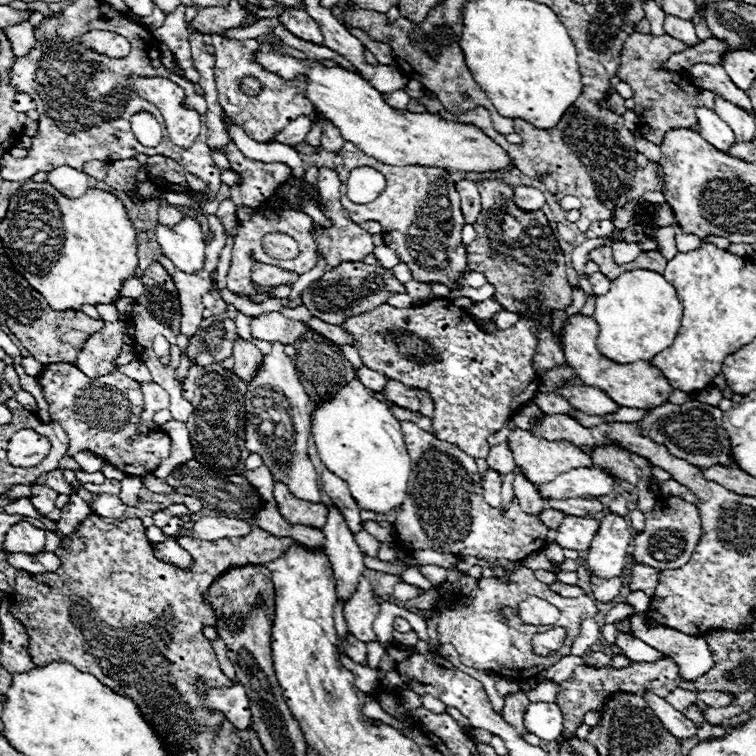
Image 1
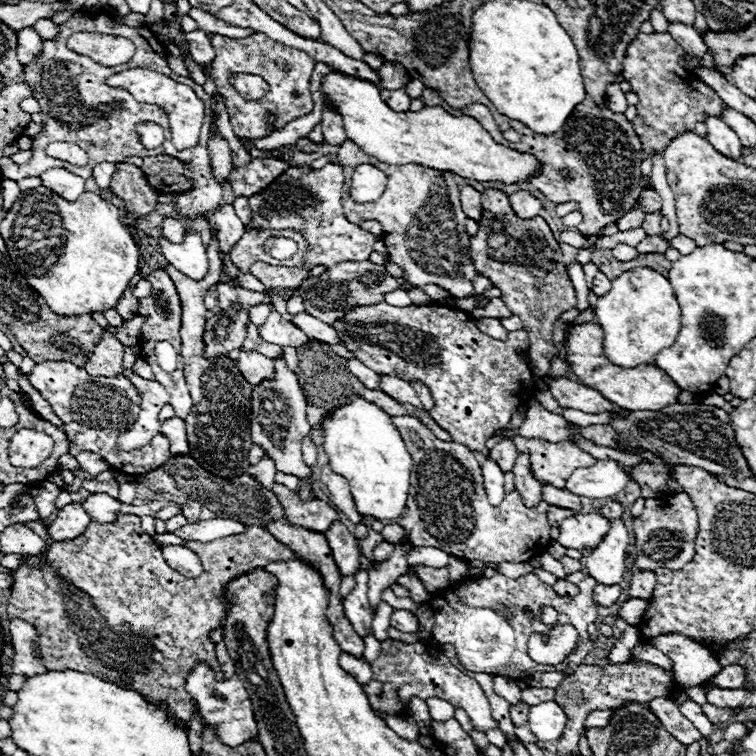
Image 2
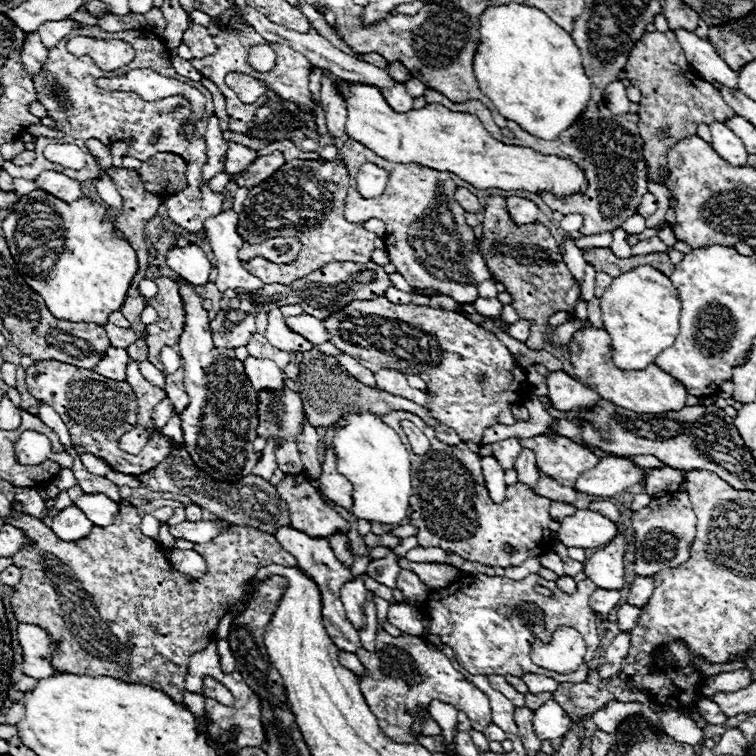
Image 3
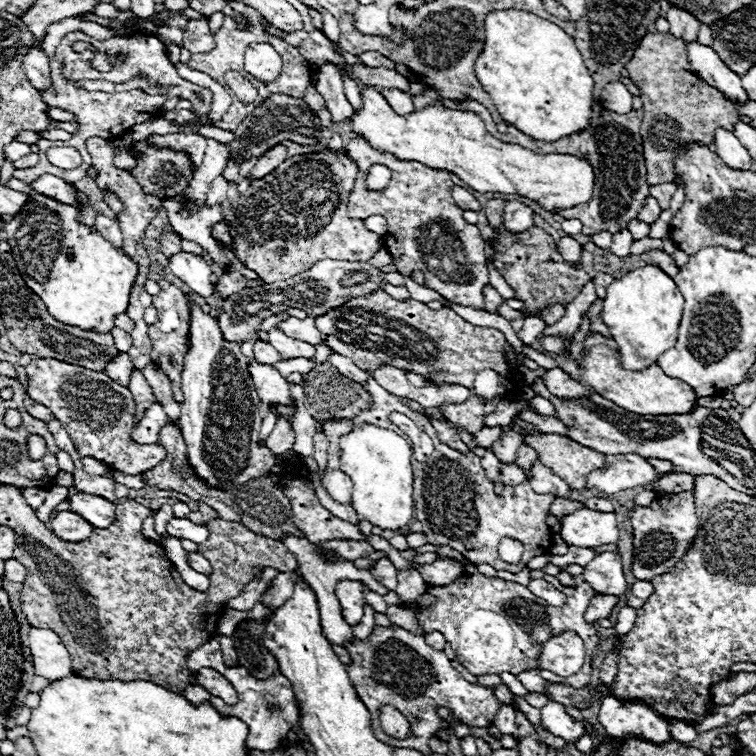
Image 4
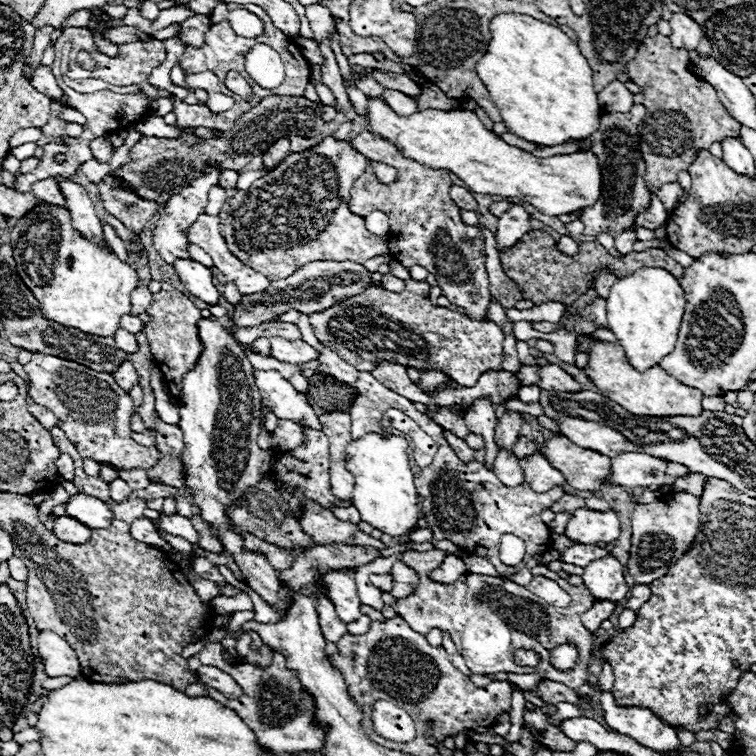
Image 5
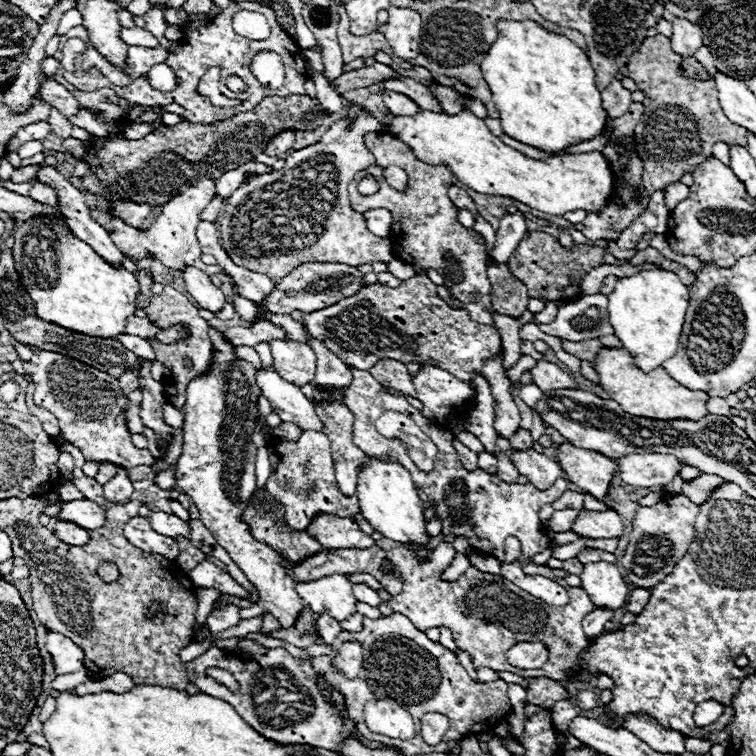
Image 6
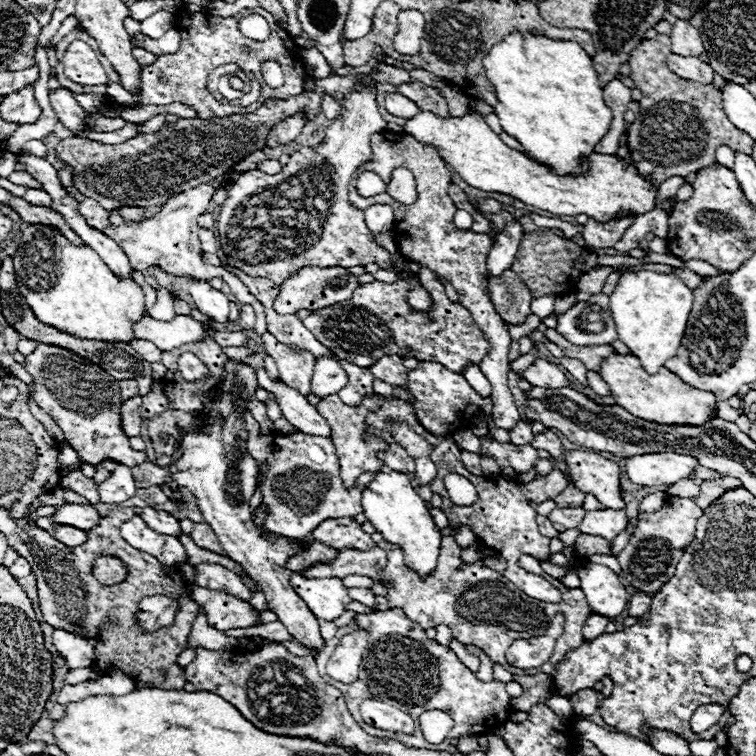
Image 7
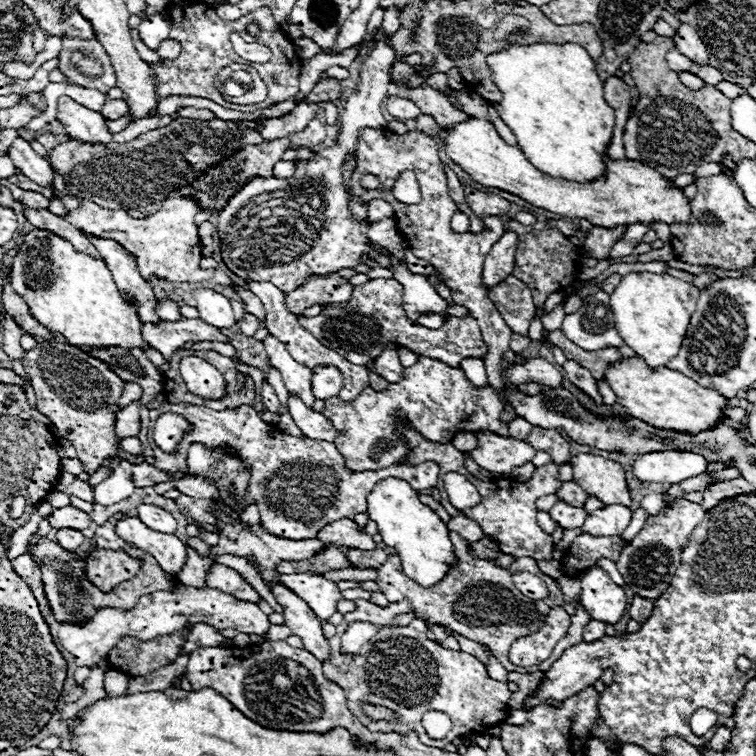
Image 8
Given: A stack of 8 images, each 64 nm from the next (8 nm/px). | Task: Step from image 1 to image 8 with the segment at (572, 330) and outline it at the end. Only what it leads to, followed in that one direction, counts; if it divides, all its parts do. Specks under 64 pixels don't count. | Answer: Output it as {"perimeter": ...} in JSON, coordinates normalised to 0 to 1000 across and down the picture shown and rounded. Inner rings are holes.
{"perimeter":[[[844,471],[823,474],[820,479],[807,481],[807,487],[802,487],[799,503],[812,516],[817,534],[823,534],[833,550],[881,569],[907,569],[921,574],[923,569],[944,563],[944,558],[955,553],[955,540],[960,537],[960,526],[955,526],[947,516],[929,513],[905,495],[878,484],[862,492]]]}

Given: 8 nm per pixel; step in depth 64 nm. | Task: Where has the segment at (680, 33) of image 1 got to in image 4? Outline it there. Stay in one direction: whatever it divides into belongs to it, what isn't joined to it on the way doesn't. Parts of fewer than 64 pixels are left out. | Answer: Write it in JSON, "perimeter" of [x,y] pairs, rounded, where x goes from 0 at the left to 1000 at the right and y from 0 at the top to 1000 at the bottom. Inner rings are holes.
{"perimeter":[[[921,53],[921,56],[907,56],[907,66],[910,66],[913,93],[918,93],[918,98],[923,98],[923,103],[929,103],[931,108],[939,108],[939,114],[955,119],[958,127],[966,132],[976,132],[976,135],[989,132],[987,122],[981,119],[979,101],[971,98],[950,77],[950,71],[942,66],[942,61],[931,61]]]}

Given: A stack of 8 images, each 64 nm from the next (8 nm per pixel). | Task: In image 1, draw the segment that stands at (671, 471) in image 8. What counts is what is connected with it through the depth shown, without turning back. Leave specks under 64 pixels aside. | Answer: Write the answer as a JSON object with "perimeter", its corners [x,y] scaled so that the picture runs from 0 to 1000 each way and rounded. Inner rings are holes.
{"perimeter":[[[759,619],[741,627],[735,635],[712,640],[712,651],[720,661],[725,659],[794,659],[815,643],[815,632],[794,619]]]}

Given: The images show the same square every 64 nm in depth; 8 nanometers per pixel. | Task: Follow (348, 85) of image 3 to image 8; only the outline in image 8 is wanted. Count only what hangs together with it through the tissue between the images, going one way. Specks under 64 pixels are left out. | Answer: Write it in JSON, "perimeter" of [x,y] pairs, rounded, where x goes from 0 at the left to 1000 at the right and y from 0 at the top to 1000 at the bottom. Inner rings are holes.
{"perimeter":[[[556,151],[550,156],[550,172],[569,183],[582,183],[587,188],[593,209],[606,217],[622,233],[622,238],[646,249],[669,251],[712,275],[728,278],[741,286],[775,288],[791,299],[833,299],[839,294],[862,291],[876,291],[886,296],[907,294],[907,288],[913,286],[910,265],[905,262],[902,251],[884,249],[881,235],[876,235],[868,225],[860,225],[857,220],[849,220],[839,212],[799,209],[799,233],[783,241],[757,241],[749,235],[725,233],[712,225],[696,212],[693,201],[685,193],[672,193],[646,159],[622,153],[616,161],[606,161],[598,169],[585,169],[569,151]]]}

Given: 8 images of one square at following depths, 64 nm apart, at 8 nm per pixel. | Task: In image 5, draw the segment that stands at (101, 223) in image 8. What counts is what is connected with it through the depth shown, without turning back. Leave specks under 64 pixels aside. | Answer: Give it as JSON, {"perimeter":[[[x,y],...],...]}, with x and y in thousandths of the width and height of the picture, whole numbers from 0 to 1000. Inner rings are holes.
{"perimeter":[[[275,217],[278,222],[265,233],[259,235],[249,249],[243,249],[241,254],[230,257],[220,270],[217,270],[217,283],[212,286],[209,296],[206,296],[206,304],[204,304],[204,328],[209,331],[212,341],[222,349],[230,349],[233,341],[251,341],[246,325],[249,325],[249,317],[243,312],[243,302],[249,302],[265,280],[270,280],[272,275],[272,267],[275,267],[275,254],[278,249],[288,241],[288,233],[291,233],[291,220],[288,217]]]}

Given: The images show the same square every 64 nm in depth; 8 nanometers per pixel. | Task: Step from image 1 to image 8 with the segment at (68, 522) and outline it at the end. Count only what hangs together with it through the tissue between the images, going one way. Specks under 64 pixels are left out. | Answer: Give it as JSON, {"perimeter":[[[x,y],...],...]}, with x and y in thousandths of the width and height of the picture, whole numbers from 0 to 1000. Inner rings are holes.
{"perimeter":[[[79,698],[79,701],[74,701],[74,717],[87,728],[103,728],[111,717],[111,706],[106,701]]]}

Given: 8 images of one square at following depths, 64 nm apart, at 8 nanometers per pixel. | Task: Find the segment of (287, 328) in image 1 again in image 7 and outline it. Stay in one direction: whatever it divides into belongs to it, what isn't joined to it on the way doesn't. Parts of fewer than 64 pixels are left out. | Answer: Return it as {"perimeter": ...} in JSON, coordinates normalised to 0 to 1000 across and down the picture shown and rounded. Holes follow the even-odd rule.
{"perimeter":[[[360,442],[347,444],[352,466],[365,476],[370,503],[378,505],[381,511],[389,511],[397,521],[407,524],[410,519],[410,503],[415,492],[418,474],[407,463],[386,463],[378,455],[368,452]]]}

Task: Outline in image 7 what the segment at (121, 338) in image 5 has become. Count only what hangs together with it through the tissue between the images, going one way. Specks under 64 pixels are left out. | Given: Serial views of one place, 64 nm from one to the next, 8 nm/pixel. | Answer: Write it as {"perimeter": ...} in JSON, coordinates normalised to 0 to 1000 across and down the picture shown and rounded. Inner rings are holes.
{"perimeter":[[[177,447],[177,450],[172,452],[172,458],[175,458],[185,471],[190,471],[190,476],[196,476],[196,479],[209,479],[212,471],[214,471],[214,466],[212,466],[198,450]]]}

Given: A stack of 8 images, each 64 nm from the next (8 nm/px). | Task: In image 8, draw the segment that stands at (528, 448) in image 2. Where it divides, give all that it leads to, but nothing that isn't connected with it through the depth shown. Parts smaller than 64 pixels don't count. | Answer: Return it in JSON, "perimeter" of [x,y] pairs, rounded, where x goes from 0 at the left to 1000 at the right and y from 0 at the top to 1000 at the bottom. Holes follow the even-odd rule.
{"perimeter":[[[759,601],[751,611],[759,622],[759,638],[780,656],[788,656],[802,669],[833,669],[828,627],[817,611],[788,601]]]}

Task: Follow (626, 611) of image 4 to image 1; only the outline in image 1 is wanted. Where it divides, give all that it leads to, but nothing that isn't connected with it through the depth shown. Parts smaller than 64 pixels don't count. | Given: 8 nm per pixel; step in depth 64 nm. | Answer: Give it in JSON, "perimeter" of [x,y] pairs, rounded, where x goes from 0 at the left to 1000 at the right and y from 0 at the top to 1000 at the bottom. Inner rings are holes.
{"perimeter":[[[839,780],[839,783],[831,783],[828,796],[833,796],[841,804],[839,810],[854,810],[860,802],[860,788],[854,788],[849,780]]]}

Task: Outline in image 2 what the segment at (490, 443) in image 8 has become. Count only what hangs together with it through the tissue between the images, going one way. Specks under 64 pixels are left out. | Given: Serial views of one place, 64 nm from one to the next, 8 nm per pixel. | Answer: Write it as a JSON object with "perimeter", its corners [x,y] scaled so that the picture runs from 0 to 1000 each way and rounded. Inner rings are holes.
{"perimeter":[[[728,640],[717,646],[717,656],[720,656],[722,664],[728,664],[730,669],[738,669],[738,672],[751,672],[757,677],[767,677],[767,672],[770,672],[767,656],[754,653],[754,651],[746,651],[746,648],[733,646]]]}

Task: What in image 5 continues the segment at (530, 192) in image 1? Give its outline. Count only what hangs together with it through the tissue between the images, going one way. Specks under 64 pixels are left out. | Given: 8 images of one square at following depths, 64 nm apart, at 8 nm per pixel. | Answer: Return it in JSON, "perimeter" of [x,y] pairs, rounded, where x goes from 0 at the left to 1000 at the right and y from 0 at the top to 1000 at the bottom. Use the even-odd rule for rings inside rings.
{"perimeter":[[[677,270],[672,280],[667,280],[659,288],[659,307],[656,307],[659,331],[675,328],[698,304],[701,304],[701,283],[688,270]]]}

